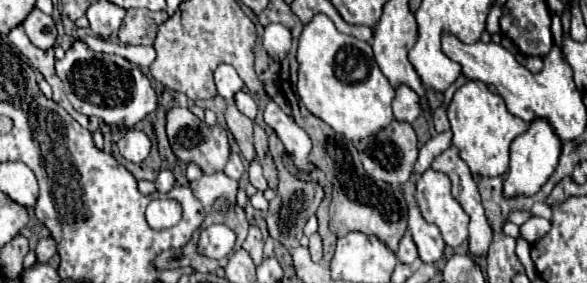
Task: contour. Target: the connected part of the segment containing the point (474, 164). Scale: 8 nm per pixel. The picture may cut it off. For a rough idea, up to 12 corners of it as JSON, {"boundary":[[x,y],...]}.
{"boundary":[[466,82],[448,104],[470,172],[502,176],[528,130],[500,94]]}

